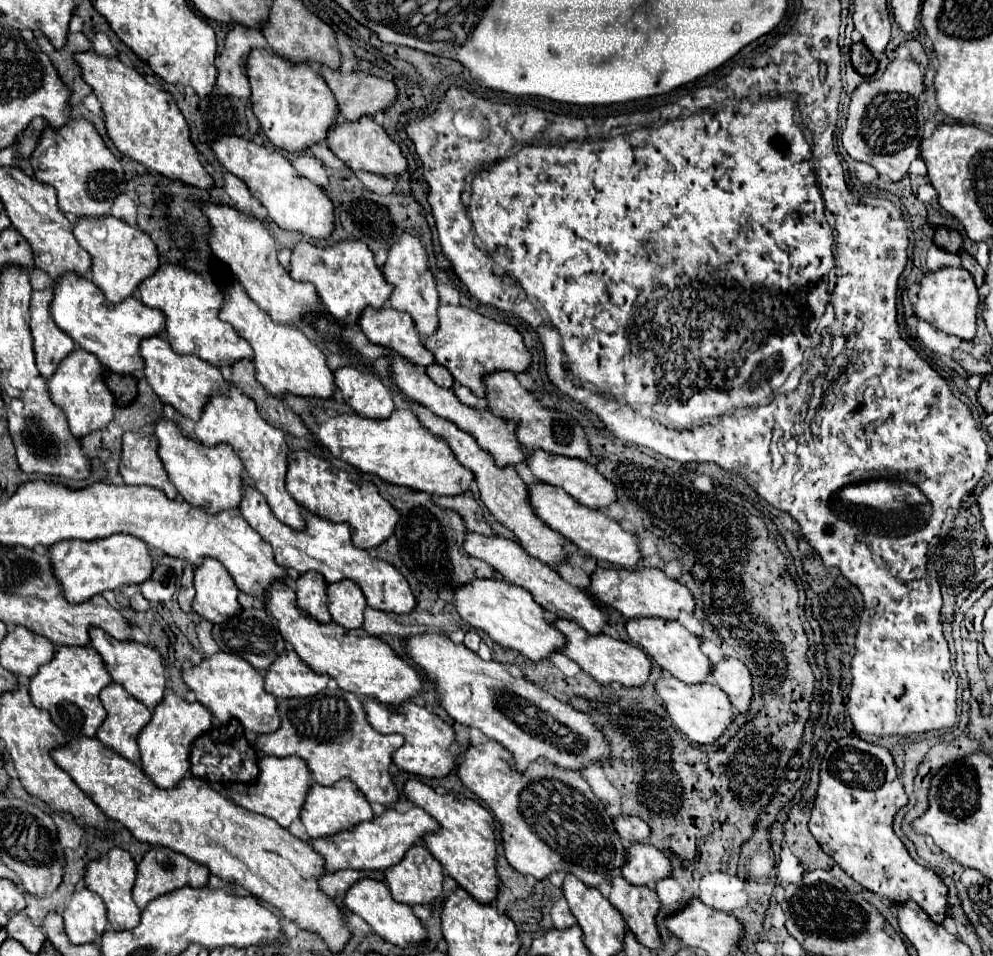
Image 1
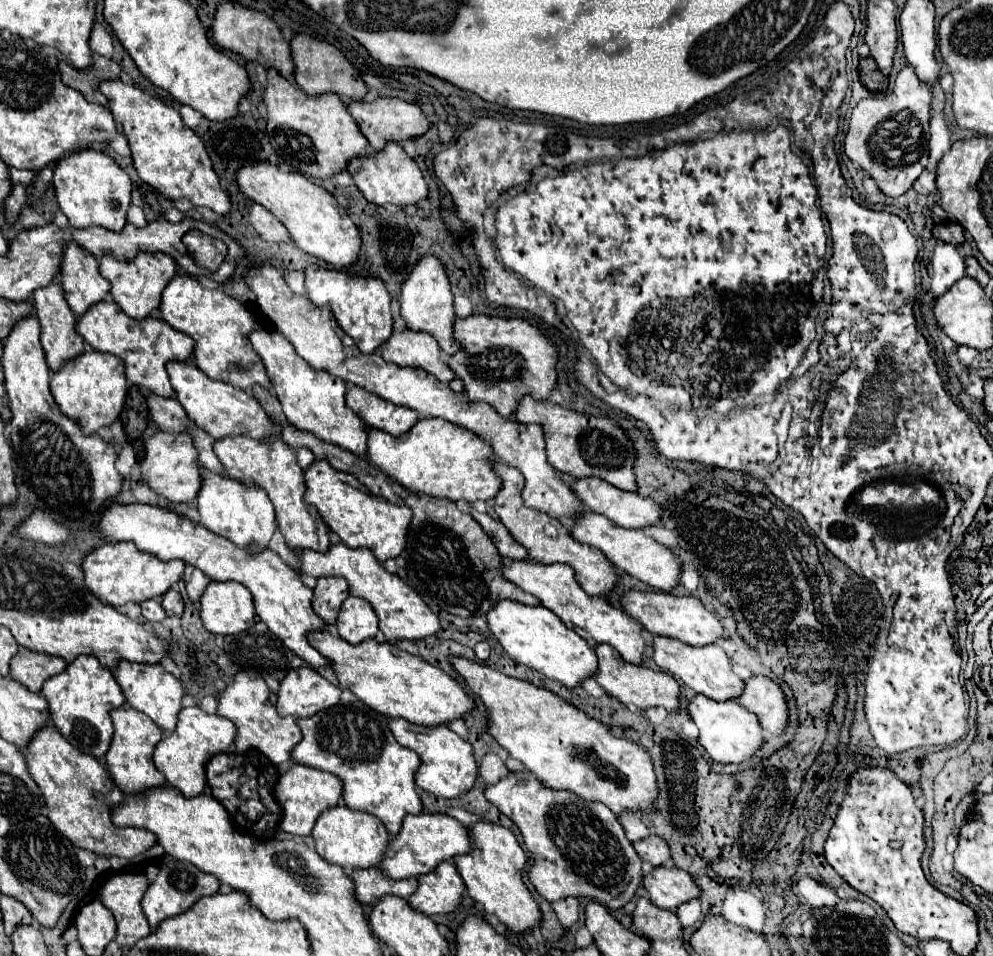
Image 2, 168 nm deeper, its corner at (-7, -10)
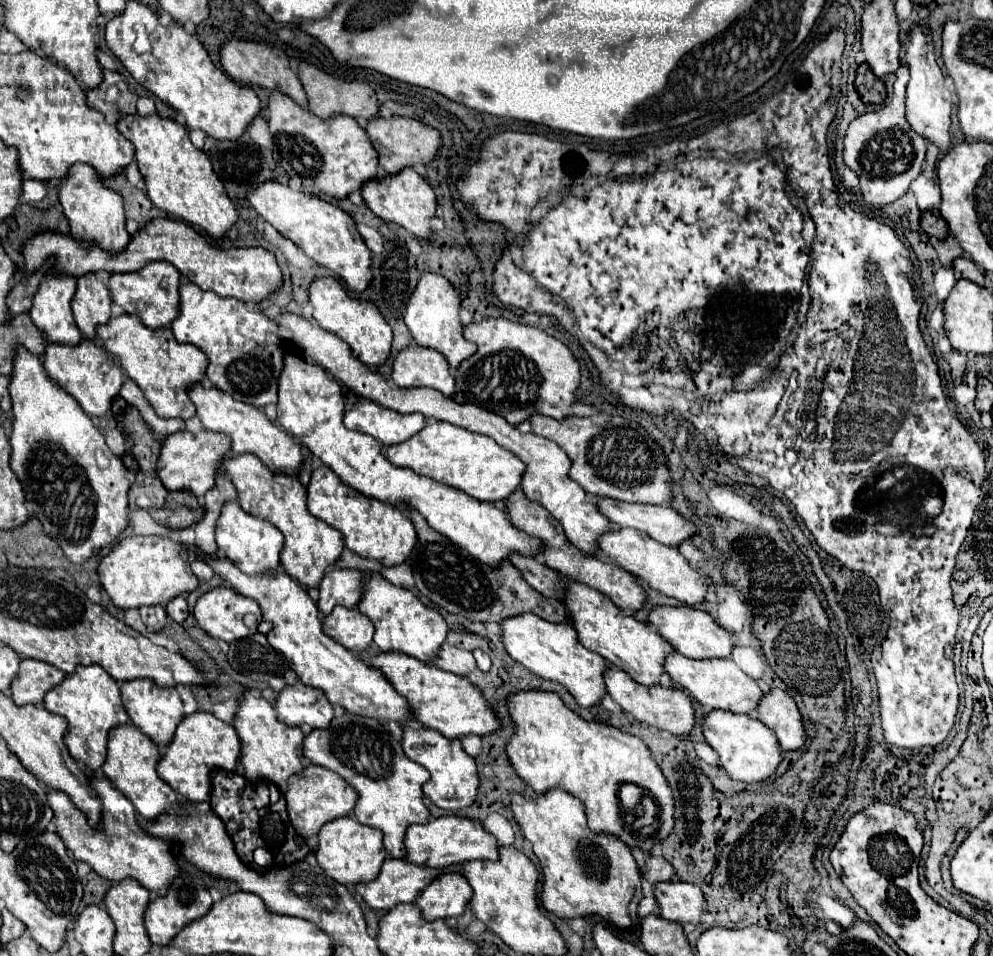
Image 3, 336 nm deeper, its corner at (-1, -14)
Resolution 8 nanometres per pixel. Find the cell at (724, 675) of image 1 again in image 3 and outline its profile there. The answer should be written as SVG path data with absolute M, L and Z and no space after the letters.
M773 689L771 693L767 693L765 699L761 699L761 707L757 707L755 715L759 721L763 721L769 729L775 731L785 751L795 751L805 743L807 733L803 717L793 697L785 691Z

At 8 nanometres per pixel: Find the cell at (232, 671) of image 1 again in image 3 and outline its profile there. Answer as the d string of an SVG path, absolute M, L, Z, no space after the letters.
M247 691L239 703L233 727L241 739L241 765L245 767L245 777L249 781L269 781L285 791L291 775L303 771L303 739L299 727L285 727L275 715L273 705L265 697L257 697L253 691Z

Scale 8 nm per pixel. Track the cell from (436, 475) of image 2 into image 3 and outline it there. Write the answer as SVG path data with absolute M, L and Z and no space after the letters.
M443 421L427 423L423 431L409 439L409 443L403 443L401 447L389 447L385 457L395 465L409 467L417 475L437 479L441 483L449 483L451 487L457 487L481 501L507 499L521 485L521 477L525 473L525 463L511 451L497 445L491 437L471 433Z

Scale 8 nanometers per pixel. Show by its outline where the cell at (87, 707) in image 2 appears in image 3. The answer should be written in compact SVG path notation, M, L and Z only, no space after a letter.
M97 665L89 667L77 667L73 675L67 675L65 681L57 687L53 687L45 697L45 709L49 713L61 715L69 723L69 731L65 735L65 743L81 765L85 765L91 771L97 771L105 763L107 753L107 733L111 727L129 723L129 715L121 703L119 683L105 673L105 669Z

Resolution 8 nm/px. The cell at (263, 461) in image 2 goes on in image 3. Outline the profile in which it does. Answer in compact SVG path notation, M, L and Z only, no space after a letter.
M235 455L225 459L225 471L237 487L239 505L253 517L269 519L285 537L285 547L281 553L281 565L287 575L297 579L305 587L317 587L329 565L343 553L343 535L329 527L327 523L315 519L307 511L307 489L297 477L283 477L283 473L271 471L255 455Z

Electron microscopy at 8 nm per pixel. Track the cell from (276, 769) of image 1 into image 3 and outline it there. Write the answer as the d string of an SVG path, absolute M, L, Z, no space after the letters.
M307 765L301 773L293 775L289 779L287 793L285 793L289 819L291 819L293 827L297 827L297 833L305 839L311 835L317 835L325 823L351 815L355 809L357 797L359 797L357 791L345 779L341 779L341 775L329 771L321 765Z

